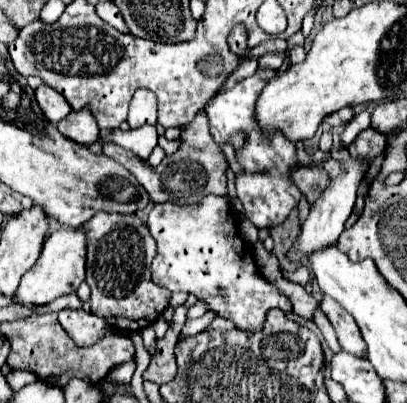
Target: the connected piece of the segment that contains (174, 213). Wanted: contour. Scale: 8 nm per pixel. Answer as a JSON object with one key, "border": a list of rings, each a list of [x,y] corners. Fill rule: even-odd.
{"border":[[[206,196],[194,206],[154,204],[146,226],[158,242],[158,254],[152,260],[154,284],[194,294],[200,302],[206,302],[210,312],[232,320],[244,332],[258,332],[270,308],[292,310],[292,302],[258,270],[250,246],[240,238],[236,216],[226,198]]]}

